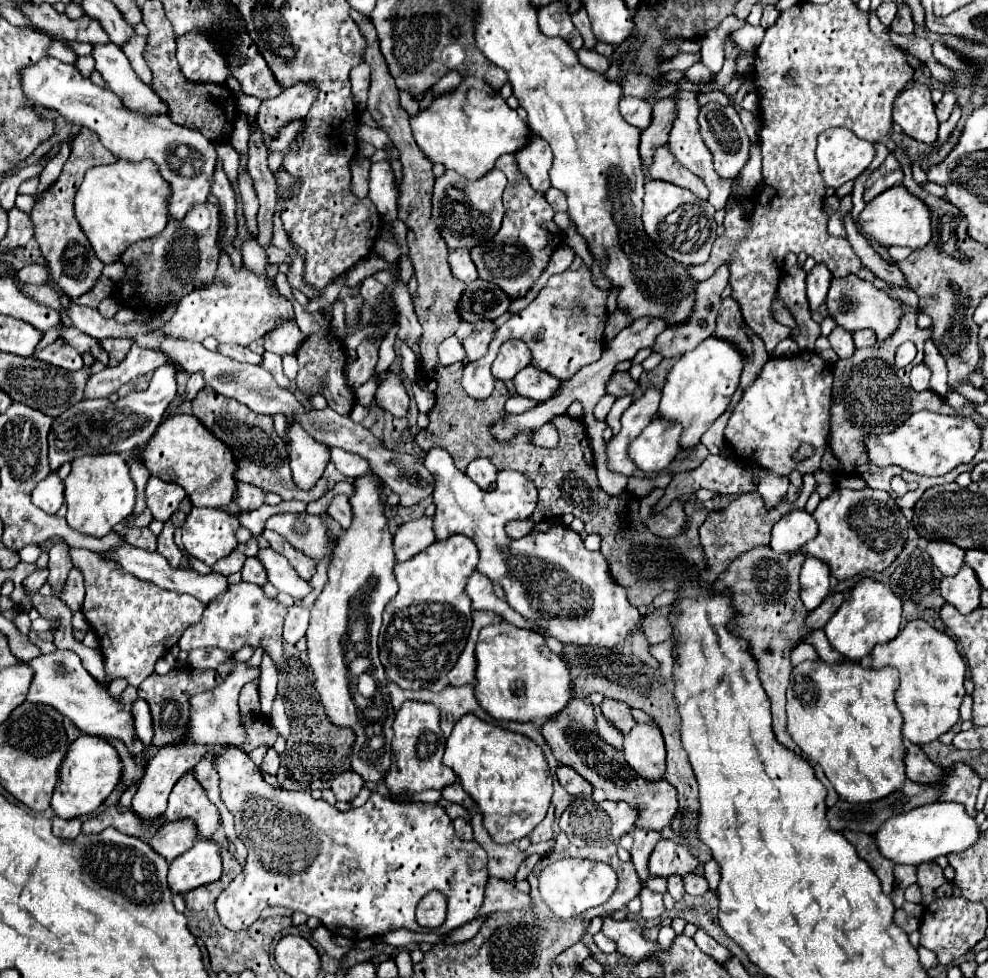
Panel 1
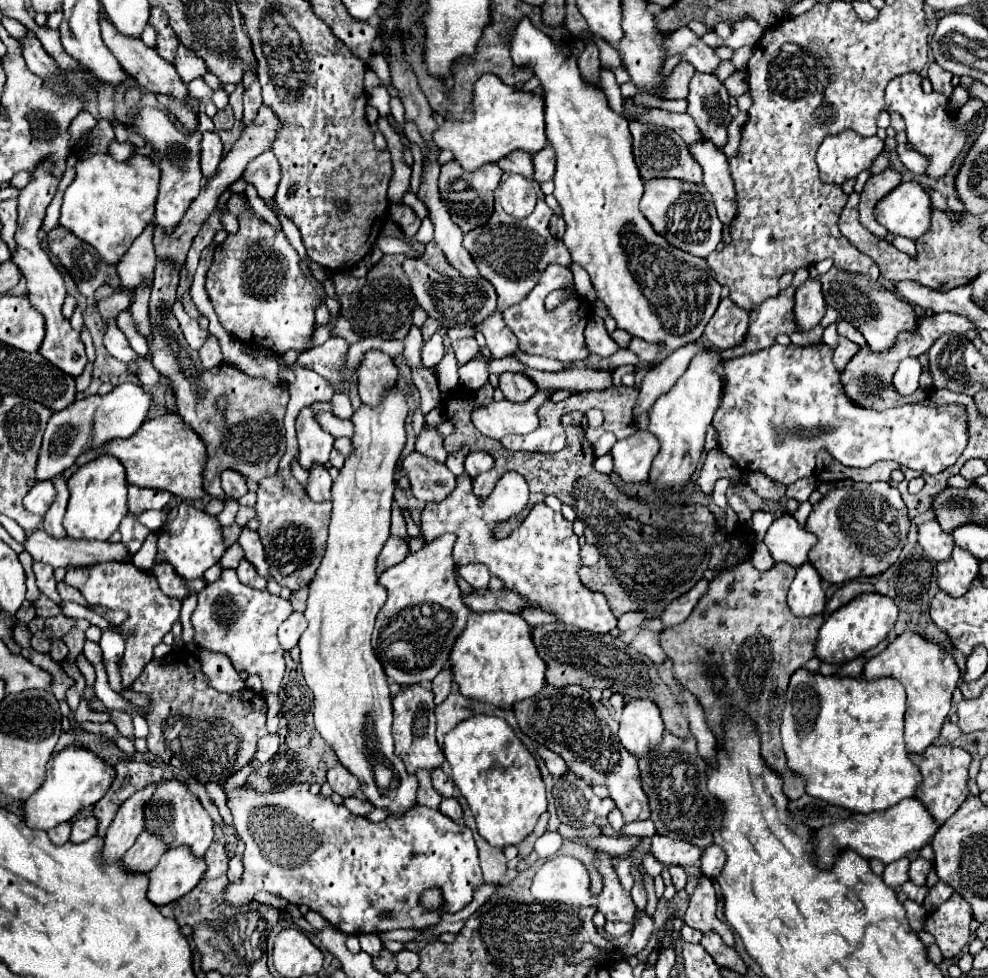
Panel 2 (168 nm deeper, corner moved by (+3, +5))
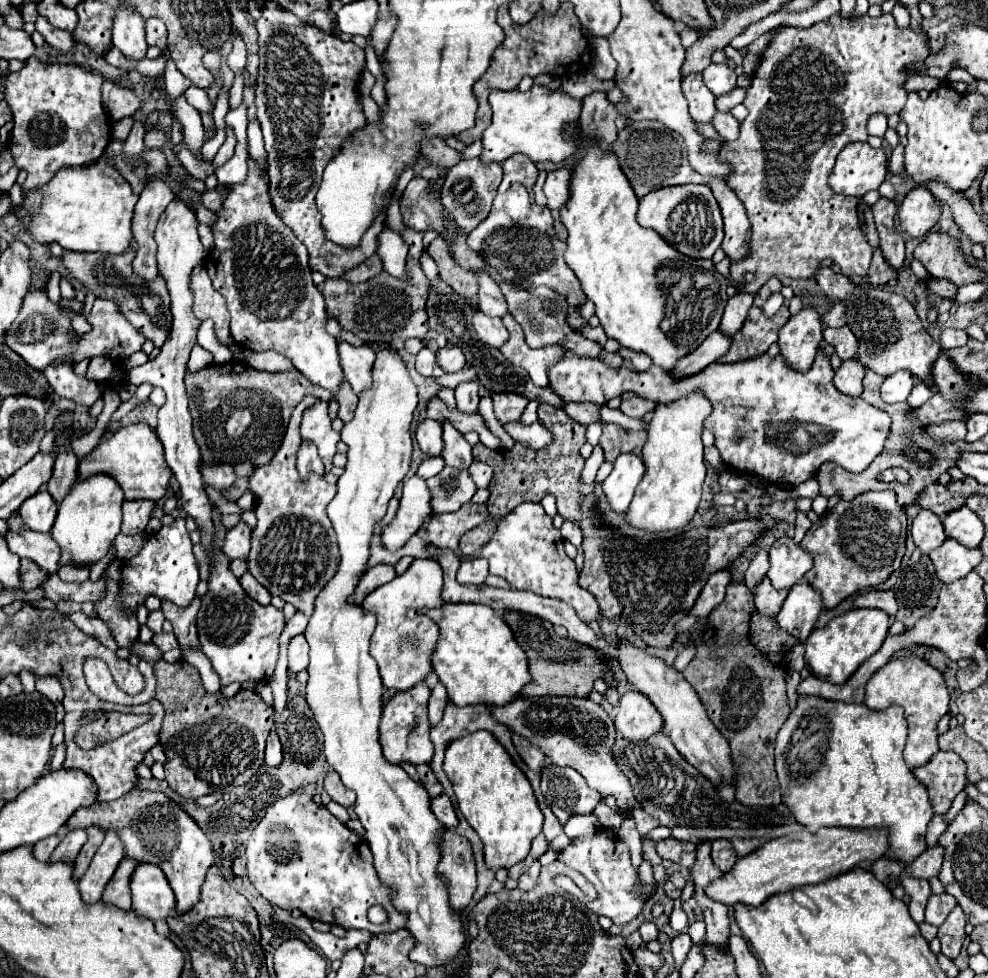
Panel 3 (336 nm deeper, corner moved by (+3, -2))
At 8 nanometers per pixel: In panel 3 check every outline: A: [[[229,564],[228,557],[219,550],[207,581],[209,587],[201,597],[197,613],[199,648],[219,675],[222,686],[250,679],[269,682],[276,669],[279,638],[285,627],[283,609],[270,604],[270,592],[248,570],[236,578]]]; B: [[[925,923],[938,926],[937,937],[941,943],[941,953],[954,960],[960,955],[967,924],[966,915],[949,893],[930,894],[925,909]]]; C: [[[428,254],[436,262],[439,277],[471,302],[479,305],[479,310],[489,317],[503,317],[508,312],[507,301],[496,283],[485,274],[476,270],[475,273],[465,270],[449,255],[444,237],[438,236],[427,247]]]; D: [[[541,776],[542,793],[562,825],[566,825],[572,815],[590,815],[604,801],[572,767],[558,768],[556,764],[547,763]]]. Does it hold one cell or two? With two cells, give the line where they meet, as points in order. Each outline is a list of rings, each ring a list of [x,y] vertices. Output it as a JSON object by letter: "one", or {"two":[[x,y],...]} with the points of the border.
{"A":{"two":[[239,578],[239,584],[253,599],[262,604],[269,604]]},"B":{"two":[[956,903],[946,915],[938,926]]},"C":{"two":[[474,273],[476,288],[477,303]]},"D":"one"}

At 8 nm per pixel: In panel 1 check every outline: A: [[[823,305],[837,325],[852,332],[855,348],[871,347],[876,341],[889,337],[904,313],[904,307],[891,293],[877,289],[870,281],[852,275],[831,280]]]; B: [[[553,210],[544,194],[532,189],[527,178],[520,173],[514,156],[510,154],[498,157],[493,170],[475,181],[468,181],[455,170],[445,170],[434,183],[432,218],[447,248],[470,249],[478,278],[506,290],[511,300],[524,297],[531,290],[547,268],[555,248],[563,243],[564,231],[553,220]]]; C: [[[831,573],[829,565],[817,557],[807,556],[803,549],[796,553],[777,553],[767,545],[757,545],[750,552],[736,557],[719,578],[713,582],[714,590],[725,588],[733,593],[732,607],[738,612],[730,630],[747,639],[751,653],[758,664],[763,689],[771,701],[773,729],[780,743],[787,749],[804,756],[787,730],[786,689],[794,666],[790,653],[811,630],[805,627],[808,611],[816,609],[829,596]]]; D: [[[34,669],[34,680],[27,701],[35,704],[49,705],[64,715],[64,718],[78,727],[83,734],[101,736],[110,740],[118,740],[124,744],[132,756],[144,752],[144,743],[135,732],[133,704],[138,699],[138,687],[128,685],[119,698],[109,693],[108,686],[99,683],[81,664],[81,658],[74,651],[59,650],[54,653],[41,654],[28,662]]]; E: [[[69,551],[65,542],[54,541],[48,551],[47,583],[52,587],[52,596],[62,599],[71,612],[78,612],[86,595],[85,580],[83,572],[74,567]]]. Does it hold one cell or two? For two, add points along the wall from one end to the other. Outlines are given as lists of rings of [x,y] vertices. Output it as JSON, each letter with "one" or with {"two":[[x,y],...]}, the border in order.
{"A":{"two":[[852,332],[867,327],[878,339]]},"B":{"two":[[493,168],[500,170],[507,179],[501,196],[504,215],[492,238],[470,250]]},"C":{"two":[[808,556],[802,564],[799,573],[800,601],[808,610]]},"D":"one","E":{"two":[[73,566],[69,570],[60,597]]}}

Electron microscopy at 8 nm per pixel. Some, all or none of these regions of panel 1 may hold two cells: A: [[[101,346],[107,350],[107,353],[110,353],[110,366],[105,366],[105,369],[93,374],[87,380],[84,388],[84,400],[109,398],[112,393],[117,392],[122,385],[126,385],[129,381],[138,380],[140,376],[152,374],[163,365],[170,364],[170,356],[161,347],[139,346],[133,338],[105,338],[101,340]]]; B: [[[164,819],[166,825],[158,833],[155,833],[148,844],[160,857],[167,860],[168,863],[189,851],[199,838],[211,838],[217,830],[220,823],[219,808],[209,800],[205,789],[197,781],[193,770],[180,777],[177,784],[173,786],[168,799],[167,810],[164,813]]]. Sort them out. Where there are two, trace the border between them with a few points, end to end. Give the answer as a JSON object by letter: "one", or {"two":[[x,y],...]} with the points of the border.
{"A":{"two":[[134,342],[123,358],[110,366]]},"B":{"two":[[166,822],[190,817],[196,824],[200,837]]}}

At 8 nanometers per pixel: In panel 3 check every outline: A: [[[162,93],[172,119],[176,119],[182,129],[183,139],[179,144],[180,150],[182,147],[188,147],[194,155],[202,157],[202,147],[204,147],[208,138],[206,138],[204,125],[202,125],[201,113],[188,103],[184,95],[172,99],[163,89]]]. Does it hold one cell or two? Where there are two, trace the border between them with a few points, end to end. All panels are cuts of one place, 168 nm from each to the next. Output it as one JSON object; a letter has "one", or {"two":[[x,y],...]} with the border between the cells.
{"A":"one"}

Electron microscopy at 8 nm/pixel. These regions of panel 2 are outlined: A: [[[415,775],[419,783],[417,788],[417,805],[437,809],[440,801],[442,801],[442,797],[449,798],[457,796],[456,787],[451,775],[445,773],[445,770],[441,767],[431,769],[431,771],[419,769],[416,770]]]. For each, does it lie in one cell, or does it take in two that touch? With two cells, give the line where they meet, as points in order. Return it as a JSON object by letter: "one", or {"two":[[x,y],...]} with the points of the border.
{"A":{"two":[[430,771],[429,774],[433,787],[442,796]]}}

